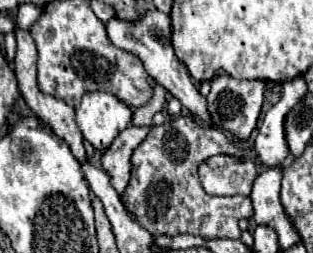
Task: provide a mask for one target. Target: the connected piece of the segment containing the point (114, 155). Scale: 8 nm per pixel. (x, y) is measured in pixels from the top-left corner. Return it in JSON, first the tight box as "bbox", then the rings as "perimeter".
{"bbox":[103,113,163,195],"perimeter":[[[157,113],[153,117],[153,123],[147,127],[127,127],[121,131],[115,139],[115,143],[105,151],[103,155],[103,167],[111,175],[111,183],[115,183],[115,189],[119,195],[125,195],[125,189],[131,179],[131,155],[133,151],[143,143],[143,139],[149,135],[149,131],[163,123],[163,115]]]}

